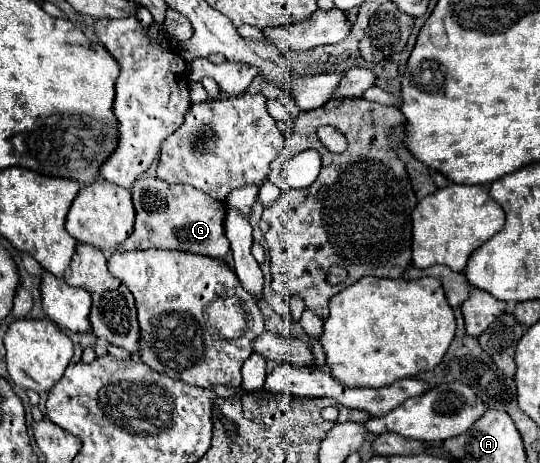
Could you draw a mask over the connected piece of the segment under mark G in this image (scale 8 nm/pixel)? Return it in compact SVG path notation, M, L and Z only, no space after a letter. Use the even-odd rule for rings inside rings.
M137 178L131 188L131 194L137 212L135 230L121 244L121 250L167 248L203 254L211 258L227 256L229 240L223 228L227 208L221 200L199 192L189 184L167 184L159 178Z

